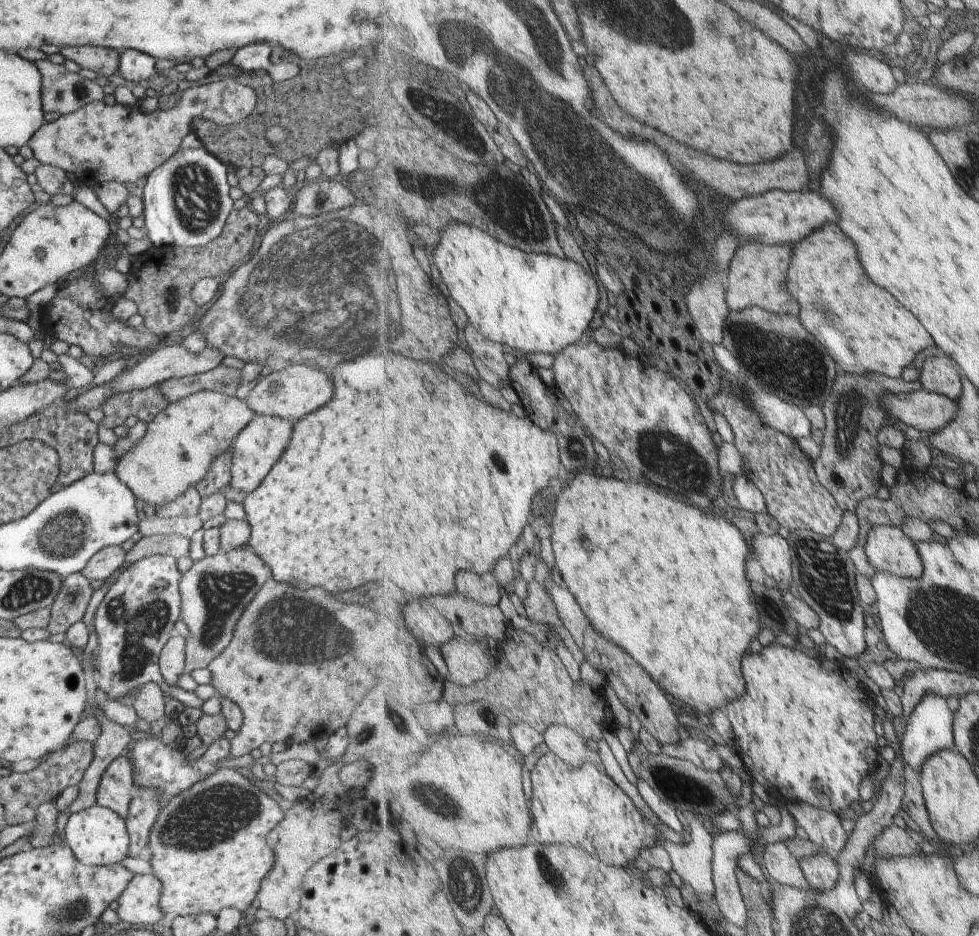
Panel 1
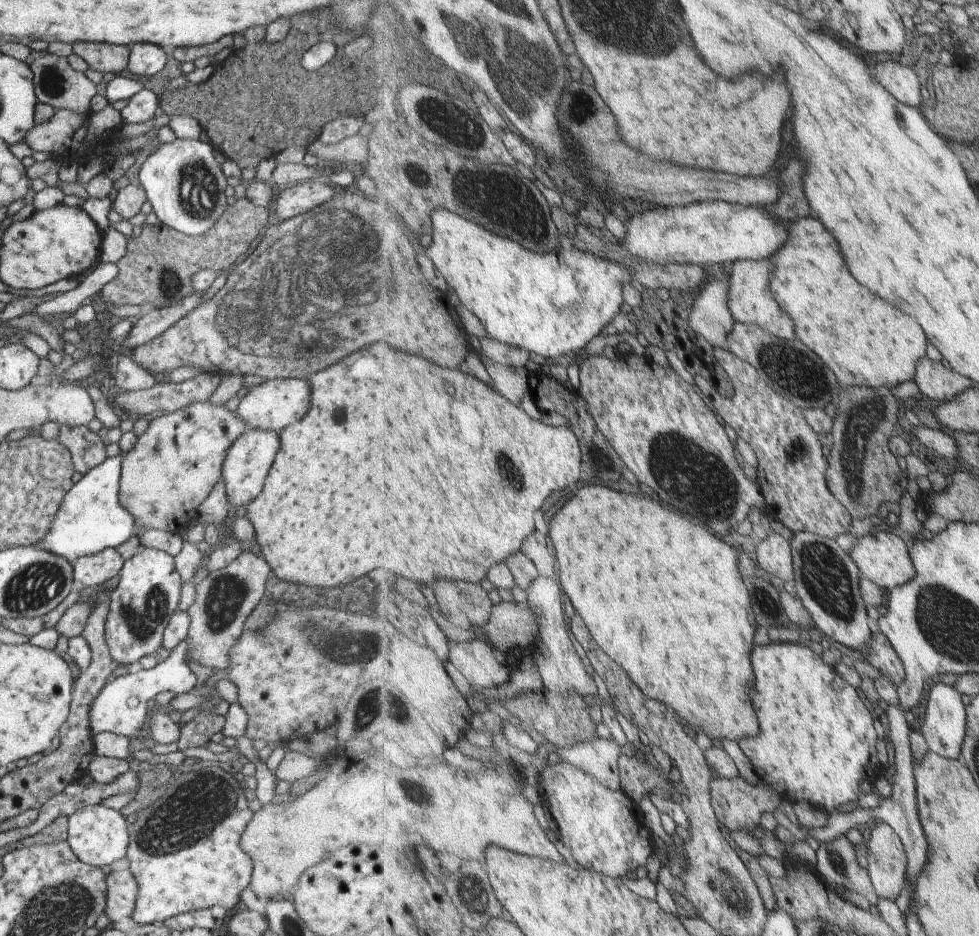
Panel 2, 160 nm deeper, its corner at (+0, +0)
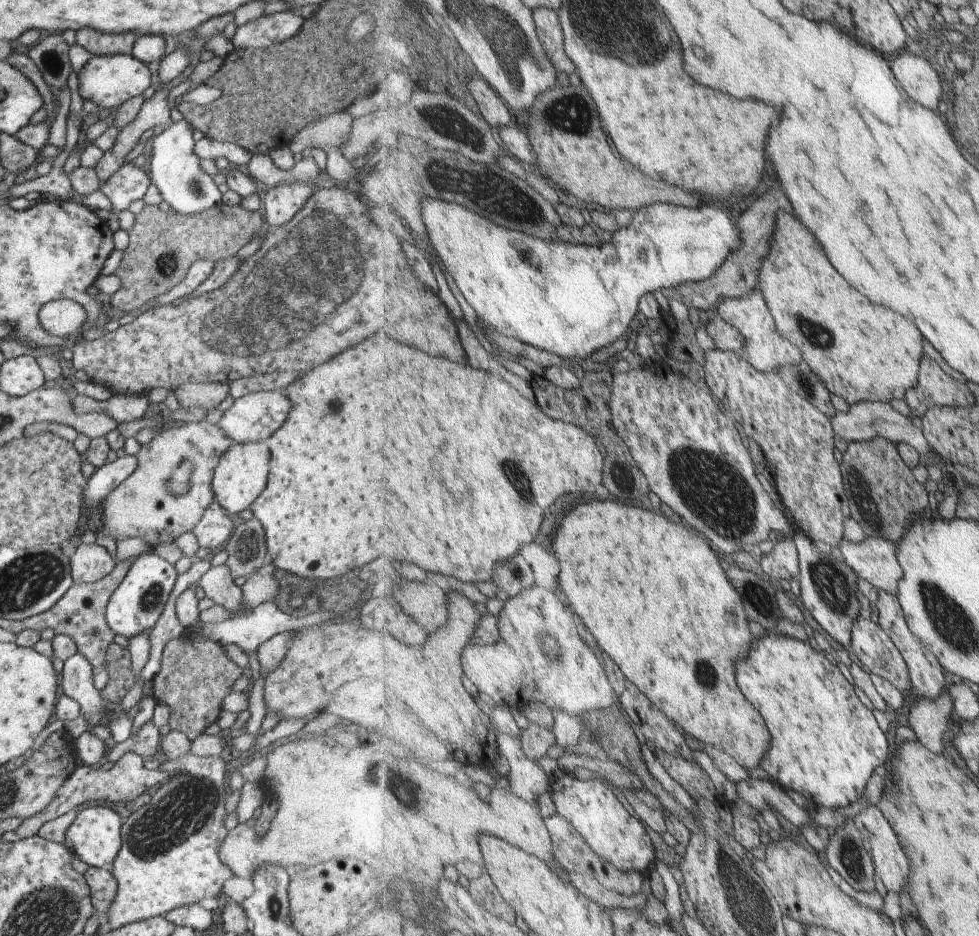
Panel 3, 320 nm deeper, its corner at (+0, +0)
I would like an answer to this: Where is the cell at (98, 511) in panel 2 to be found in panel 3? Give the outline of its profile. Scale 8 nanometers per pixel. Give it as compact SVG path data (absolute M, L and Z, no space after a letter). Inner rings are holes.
M125 455L116 458L115 461L103 463L95 470L82 492L82 505L87 510L96 507L99 502L103 502L105 495L110 493L120 482L123 482L137 466L135 455Z

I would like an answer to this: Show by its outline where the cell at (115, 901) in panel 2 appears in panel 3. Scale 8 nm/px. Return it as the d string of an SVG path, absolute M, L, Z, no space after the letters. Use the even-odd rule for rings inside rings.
M87 867L82 875L87 883L92 908L96 912L105 912L116 891L113 875L108 870L95 867Z

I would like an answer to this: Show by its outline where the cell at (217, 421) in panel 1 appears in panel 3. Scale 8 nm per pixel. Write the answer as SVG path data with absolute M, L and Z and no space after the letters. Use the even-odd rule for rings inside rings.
M204 421L183 422L177 426L165 427L162 433L140 446L135 455L135 470L105 495L101 510L103 534L111 536L114 541L116 538L135 537L153 548L156 544L171 543L181 534L191 532L207 505L214 499L210 487L212 474L219 458L232 443L216 424ZM183 460L193 462L193 478L189 482L188 492L175 497L165 490L163 483Z

